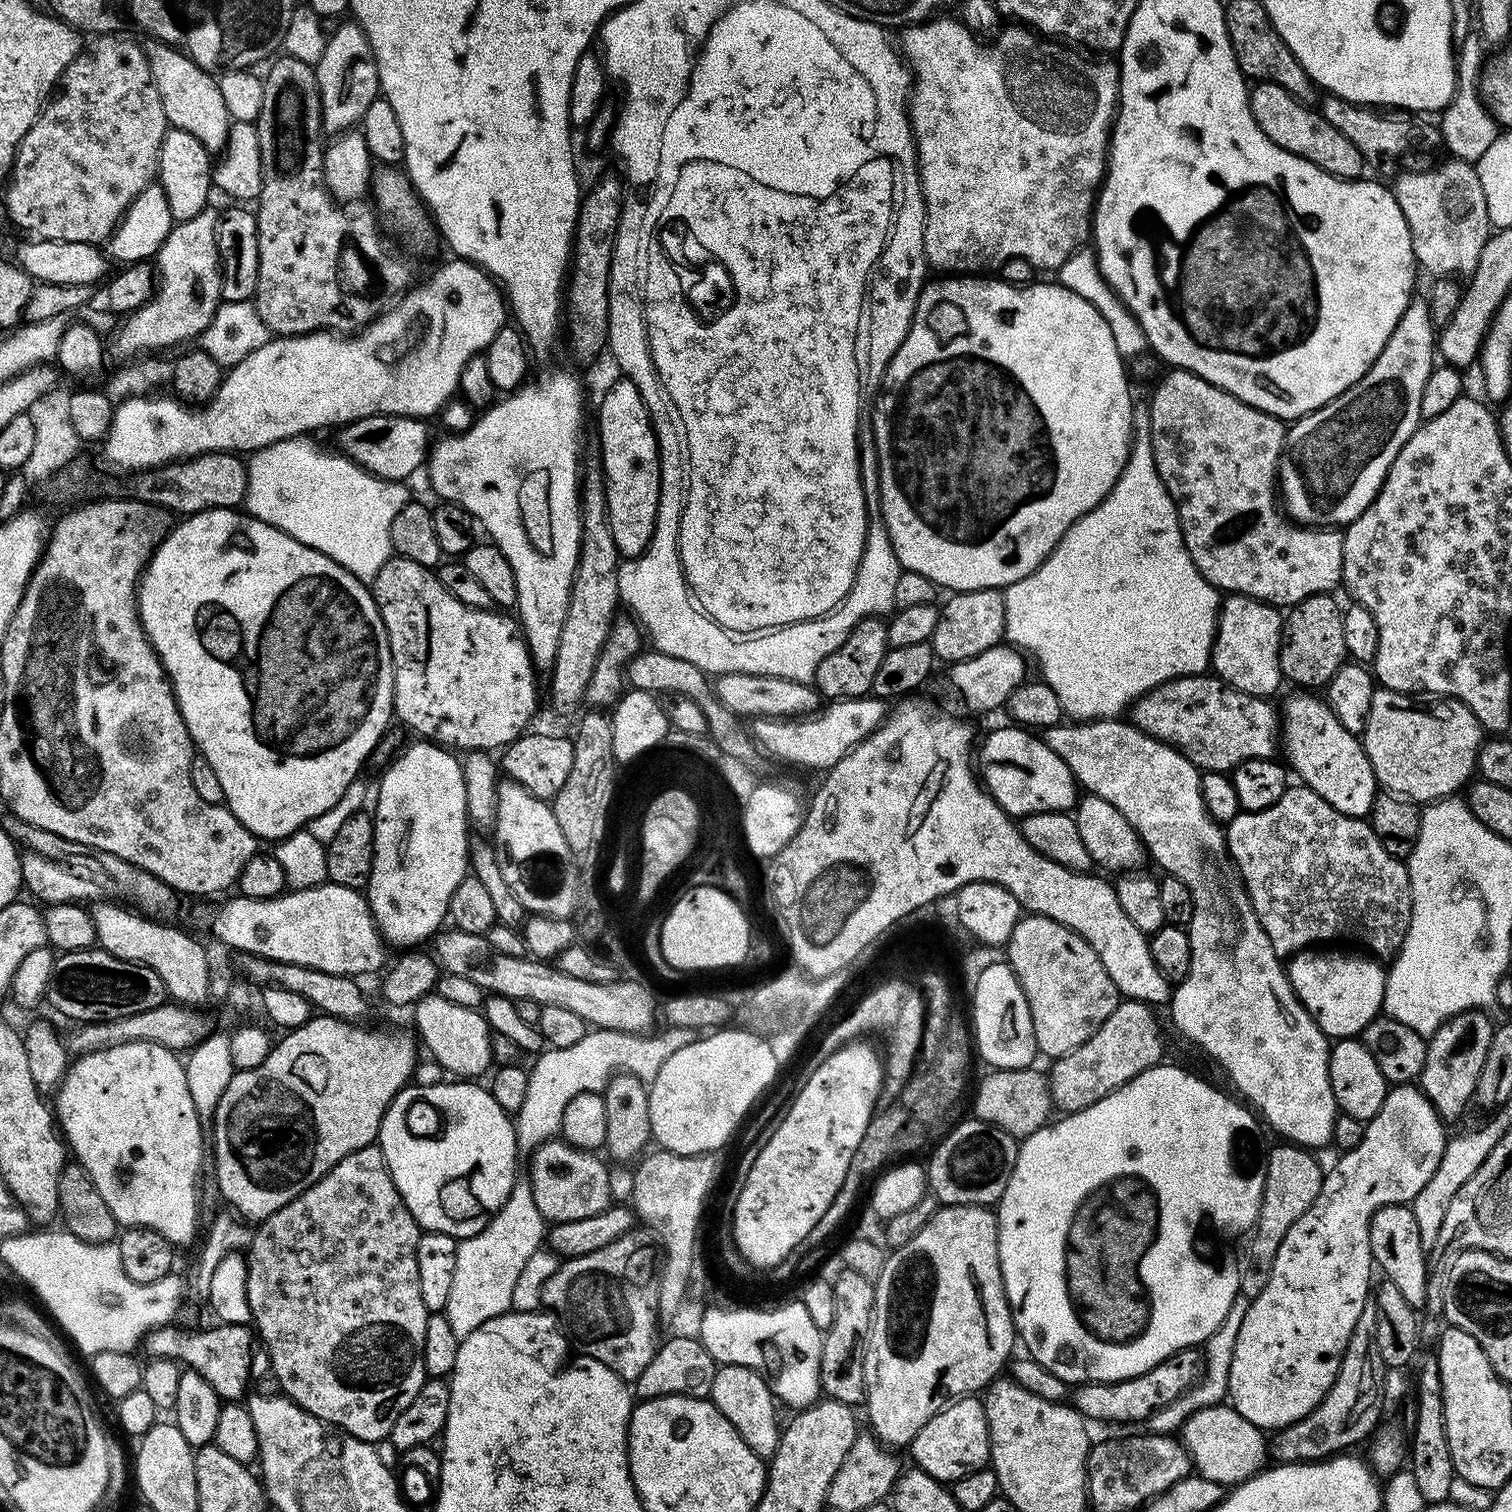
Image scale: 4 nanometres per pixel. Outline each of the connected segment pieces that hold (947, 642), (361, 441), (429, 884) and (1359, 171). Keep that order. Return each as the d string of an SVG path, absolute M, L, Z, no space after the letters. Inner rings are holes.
M979 588L949 597L940 608L938 626L934 627L930 639L932 655L937 661L948 660L949 665L957 664L974 658L974 654L982 654L982 650L990 650L1005 639L1006 602L1001 589Z
M367 416L356 420L352 424L345 424L339 429L339 451L359 466L364 468L381 480L407 481L407 476L412 476L416 471L425 467L430 451L430 439L428 440L428 428L423 419L415 416Z
M416 742L420 744L412 744L408 749L401 751L399 755L391 761L388 773L380 780L380 789L376 792L376 812L374 811L374 819L376 821L376 833L374 834L374 866L370 874L370 882L366 889L366 897L368 899L369 910L376 919L376 926L380 930L380 935L389 945L397 944L398 947L404 948L400 950L408 950L413 946L420 946L424 939L435 937L441 931L442 925L448 920L448 907L450 906L450 898L454 894L454 890L458 890L458 882L462 882L464 876L470 872L470 843L468 844L468 828L470 829L470 821L466 806L466 787L463 785L463 770L461 761L452 757L455 756L447 747L441 746L435 742Z
M1257 83L1251 89L1248 101L1262 134L1266 134L1270 142L1282 146L1282 150L1298 158L1306 158L1306 162L1314 162L1314 166L1326 170L1326 174L1337 176L1339 180L1358 180L1365 175L1366 165L1358 146L1354 146L1346 134L1334 130L1334 126L1330 126L1315 107L1301 104L1282 90L1282 86Z

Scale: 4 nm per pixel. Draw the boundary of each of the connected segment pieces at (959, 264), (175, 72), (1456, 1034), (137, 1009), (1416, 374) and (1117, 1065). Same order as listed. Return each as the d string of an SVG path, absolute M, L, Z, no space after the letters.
M939 16L929 18L923 24L905 27L902 32L904 37L898 40L898 48L907 67L910 70L912 67L912 72L916 75L911 81L910 119L912 138L916 142L916 167L920 174L920 189L924 195L925 261L931 267L933 264L940 274L992 274L1012 256L1026 258L1026 262L1030 262L1037 270L1058 270L1062 262L1066 262L1066 258L1085 247L1092 231L1092 213L1108 162L1110 129L1120 99L1120 69L1117 61L1112 58L1091 60L1088 57L1091 55L1069 50L1063 43L1045 38L1027 26L1012 26L1016 28L1006 29L987 48L959 19L951 20L948 16Z
M150 40L143 45L143 49L150 62L151 77L158 86L169 125L193 134L210 154L221 153L228 143L232 119L226 110L219 81L194 63L185 51L176 49L173 45Z
M1484 1010L1460 1012L1449 1018L1434 1035L1427 1037L1426 1066L1418 1087L1445 1122L1458 1119L1467 1110L1468 1103L1473 1103L1494 1027L1494 1020L1488 1014Z
M101 948L67 951L55 962L47 1003L62 1015L79 1023L100 1023L140 1014L167 1001L168 995L160 975L144 964L114 958Z
M1420 294L1413 295L1402 318L1398 318L1398 326L1394 326L1386 346L1362 379L1338 394L1338 398L1334 398L1329 404L1299 417L1287 429L1284 449L1280 455L1278 496L1282 501L1283 511L1297 525L1318 528L1347 526L1368 509L1370 502L1374 502L1394 458L1398 458L1398 450L1406 446L1408 439L1422 423L1422 386L1426 386L1426 378L1430 378L1434 367L1432 354L1434 358L1437 337L1437 329L1432 327L1427 299Z
M1121 999L1114 1014L1102 1022L1100 1029L1086 1043L1053 1063L1056 1065L1052 1072L1047 1073L1048 1085L1052 1091L1053 1105L1061 1113L1086 1110L1123 1084L1130 1083L1138 1074L1161 1063L1164 1040L1160 1037L1160 1028L1152 1012L1155 1011L1141 1001Z

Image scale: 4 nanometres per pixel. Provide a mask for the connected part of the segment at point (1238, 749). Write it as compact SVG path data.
M1215 674L1180 676L1177 680L1159 684L1140 697L1130 709L1130 720L1148 736L1177 748L1191 764L1204 772L1231 773L1233 768L1250 758L1272 758L1277 755L1276 727L1281 727L1282 720L1277 709L1276 712L1272 709L1272 703L1271 699L1263 696L1251 696L1231 688Z

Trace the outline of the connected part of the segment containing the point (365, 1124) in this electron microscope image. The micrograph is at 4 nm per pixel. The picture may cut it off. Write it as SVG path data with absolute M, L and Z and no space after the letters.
M323 1014L313 1015L302 1026L285 1031L281 1040L277 1039L272 1045L270 1054L262 1066L254 1066L250 1070L236 1070L230 1078L230 1084L224 1090L221 1100L217 1104L216 1115L210 1125L210 1144L216 1147L216 1188L220 1191L220 1196L225 1200L227 1207L231 1209L237 1217L245 1221L263 1222L270 1214L282 1210L298 1194L302 1194L318 1178L322 1178L346 1154L354 1154L354 1150L362 1150L367 1144L377 1143L380 1134L380 1123L386 1114L386 1110L394 1102L394 1098L406 1085L418 1068L418 1055L416 1056L417 1041L407 1036L404 1030L392 1030L396 1032L383 1032L380 1028L364 1028L363 1023L350 1020L339 1020L336 1016L325 1016Z

